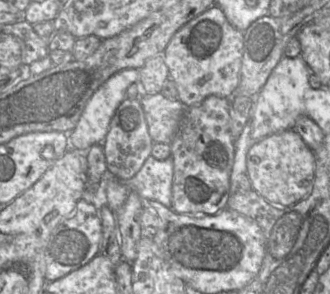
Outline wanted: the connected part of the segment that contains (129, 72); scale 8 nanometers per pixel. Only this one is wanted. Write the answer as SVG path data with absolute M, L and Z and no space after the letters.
M124 69L107 79L88 100L76 127L68 134L71 148L86 152L92 145L102 144L111 119L127 98L126 89L139 82L139 69Z

